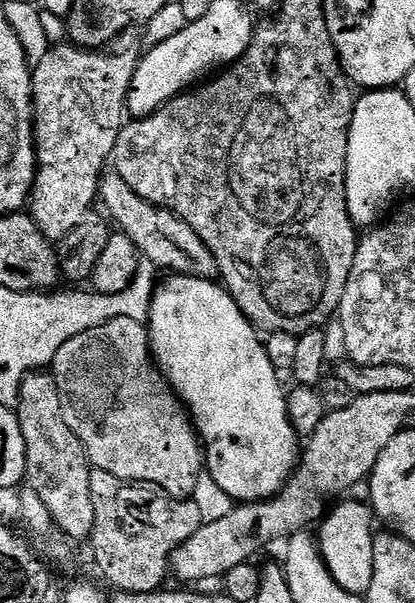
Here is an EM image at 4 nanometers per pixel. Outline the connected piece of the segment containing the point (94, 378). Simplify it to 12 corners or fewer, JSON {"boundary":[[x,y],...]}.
{"boundary":[[116,318],[60,346],[64,422],[95,469],[193,497],[204,449]]}

